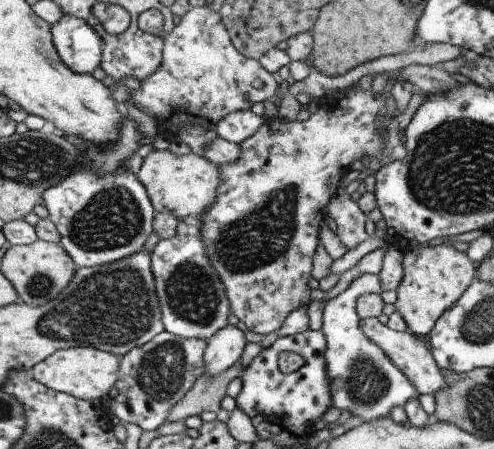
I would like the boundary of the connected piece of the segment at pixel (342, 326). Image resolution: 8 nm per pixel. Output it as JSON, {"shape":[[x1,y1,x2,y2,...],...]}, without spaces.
{"shape":[[362,273,337,296,328,299,322,307,320,331,324,335,326,348,323,352,325,375,329,378,331,406,362,418,363,422,386,418,390,408,402,406,418,394,413,384,388,360,387,356,359,329,359,316,355,311,358,296,382,292,377,274]]}

